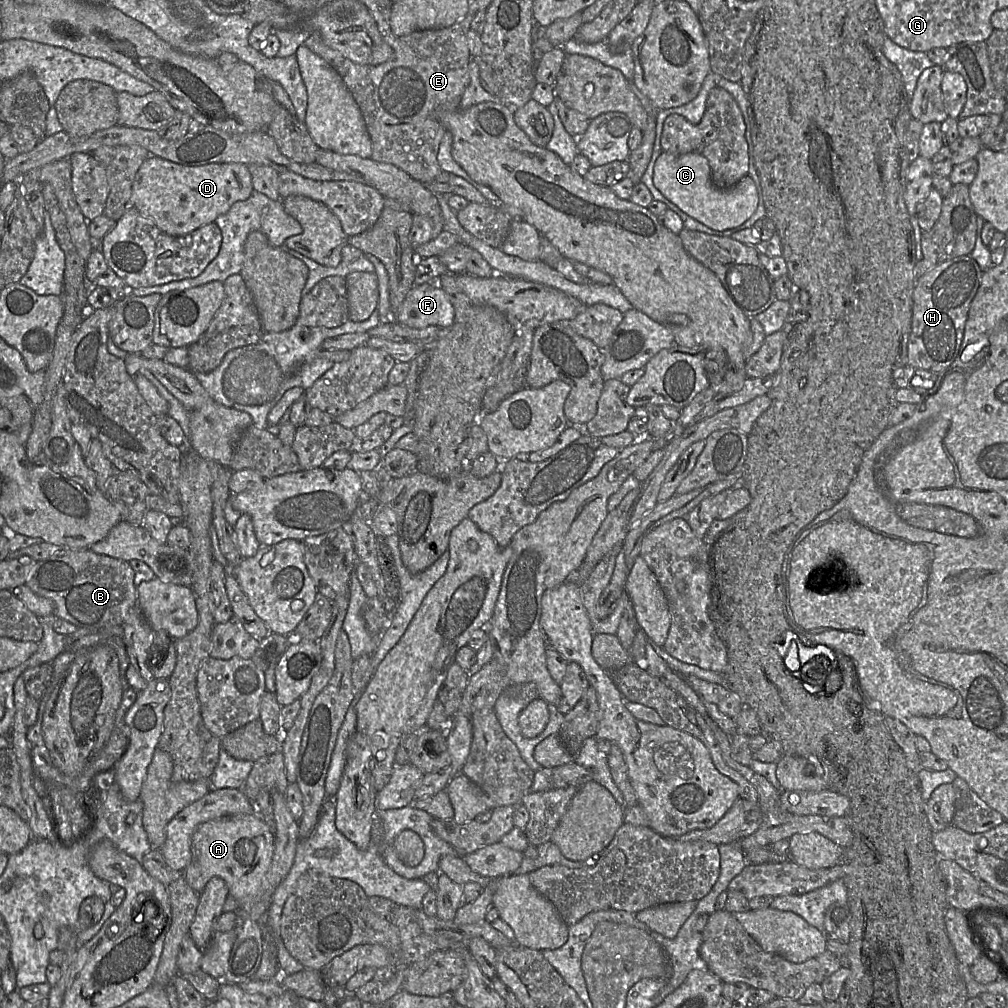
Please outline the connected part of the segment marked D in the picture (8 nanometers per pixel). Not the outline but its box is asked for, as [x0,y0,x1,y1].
[131,156,253,236]

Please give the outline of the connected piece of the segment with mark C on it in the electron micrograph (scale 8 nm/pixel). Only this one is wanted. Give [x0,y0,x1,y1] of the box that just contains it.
[653,151,758,231]

